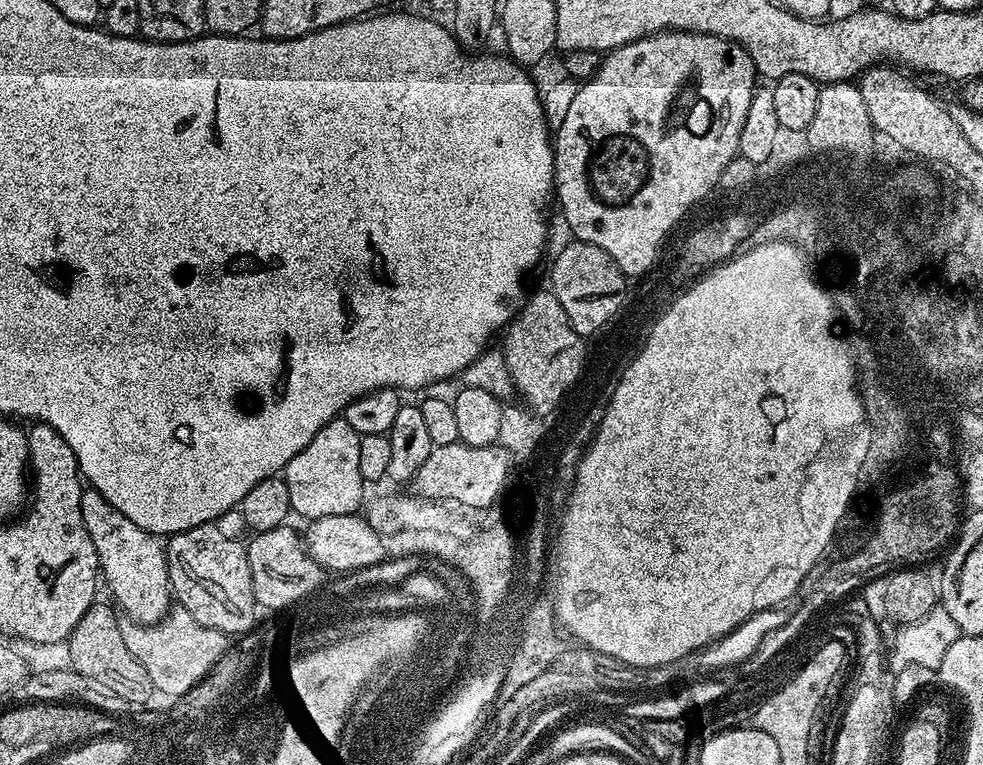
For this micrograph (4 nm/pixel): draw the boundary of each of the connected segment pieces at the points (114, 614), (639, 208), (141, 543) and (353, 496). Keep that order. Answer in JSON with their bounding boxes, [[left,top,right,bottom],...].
[[66,602,154,706],[552,32,758,272],[81,486,174,624],[282,418,366,522]]

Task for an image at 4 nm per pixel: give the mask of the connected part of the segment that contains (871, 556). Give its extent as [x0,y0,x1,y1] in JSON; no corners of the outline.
[776,468,962,640]

